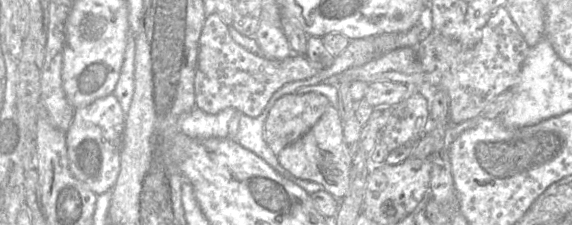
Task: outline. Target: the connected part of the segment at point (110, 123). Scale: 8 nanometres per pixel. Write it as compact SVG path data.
M112 92L85 107L75 108L73 120L66 132L68 158L73 174L98 195L109 190L116 181L126 115Z

